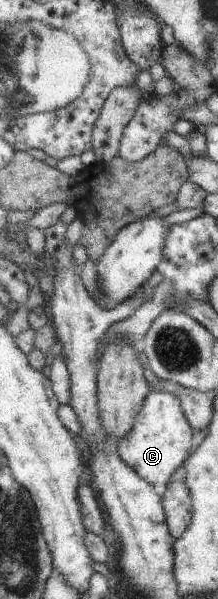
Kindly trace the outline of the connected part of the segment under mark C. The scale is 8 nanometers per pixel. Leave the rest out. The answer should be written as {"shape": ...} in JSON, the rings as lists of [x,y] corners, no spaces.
{"shape":[[[151,391],[144,402],[128,437],[119,440],[118,455],[128,467],[148,480],[153,486],[162,488],[174,477],[177,470],[183,469],[196,446],[194,429],[184,415],[182,403],[176,394],[166,391]]]}

